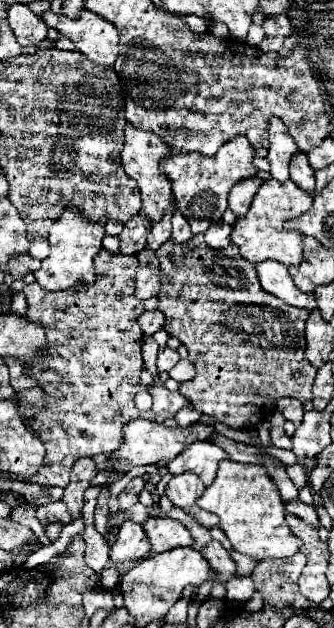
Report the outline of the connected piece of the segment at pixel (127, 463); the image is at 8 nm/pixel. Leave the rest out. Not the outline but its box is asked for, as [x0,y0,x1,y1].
[108,418,214,474]

